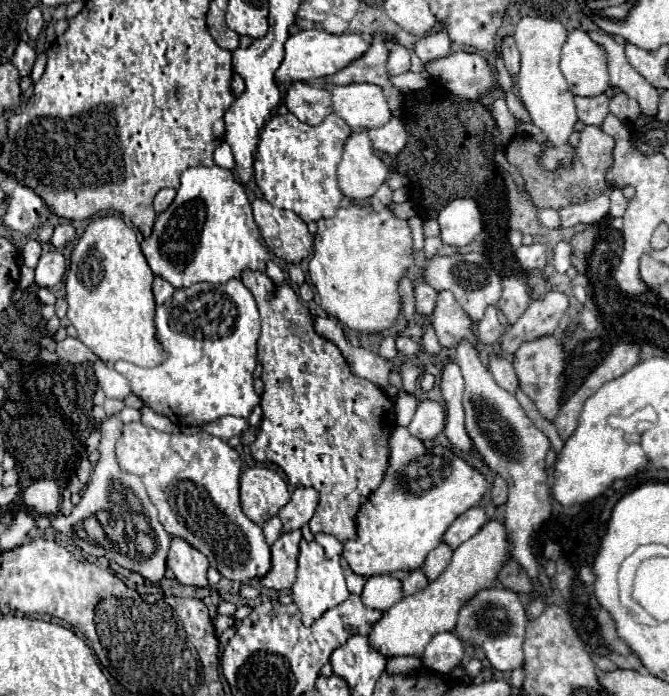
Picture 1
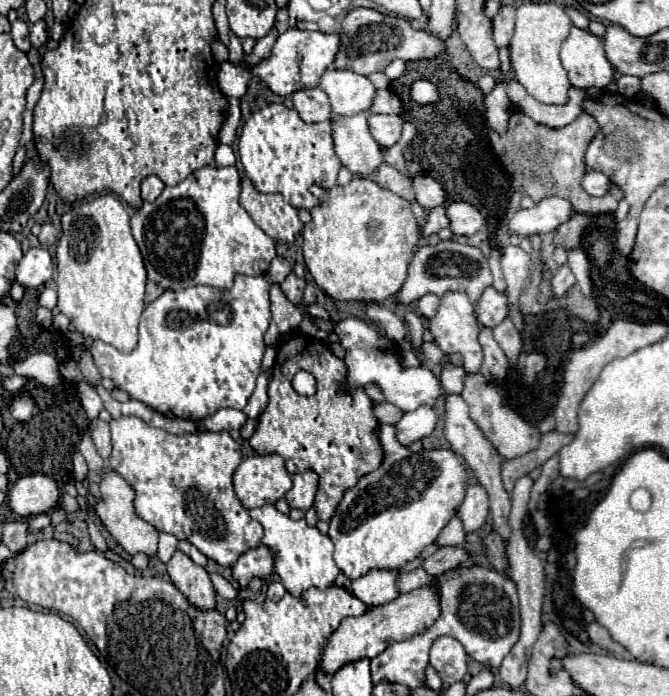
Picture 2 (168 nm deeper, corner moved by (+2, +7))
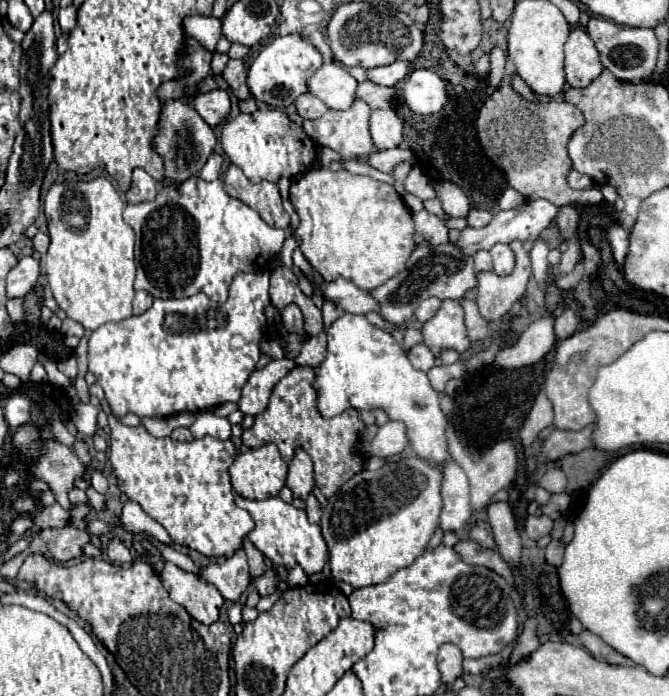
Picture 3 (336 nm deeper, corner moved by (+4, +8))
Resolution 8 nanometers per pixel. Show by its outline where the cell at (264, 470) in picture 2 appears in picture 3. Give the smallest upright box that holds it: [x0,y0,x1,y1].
[229,444,287,500]

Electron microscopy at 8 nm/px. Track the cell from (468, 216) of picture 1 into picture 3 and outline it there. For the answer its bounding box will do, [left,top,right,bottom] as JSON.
[467,210,493,228]

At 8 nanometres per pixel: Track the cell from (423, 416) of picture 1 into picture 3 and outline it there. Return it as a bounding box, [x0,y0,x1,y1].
[371,422,409,458]

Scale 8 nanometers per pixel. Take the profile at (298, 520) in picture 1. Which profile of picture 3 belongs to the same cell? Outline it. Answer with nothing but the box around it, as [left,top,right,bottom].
[287,448,313,498]

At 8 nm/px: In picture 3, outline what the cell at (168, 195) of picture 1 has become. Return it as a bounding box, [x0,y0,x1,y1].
[127,168,157,204]

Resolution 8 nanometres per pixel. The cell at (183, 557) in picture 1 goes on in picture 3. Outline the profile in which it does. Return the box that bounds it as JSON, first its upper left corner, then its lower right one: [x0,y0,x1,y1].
[161,562,223,624]

